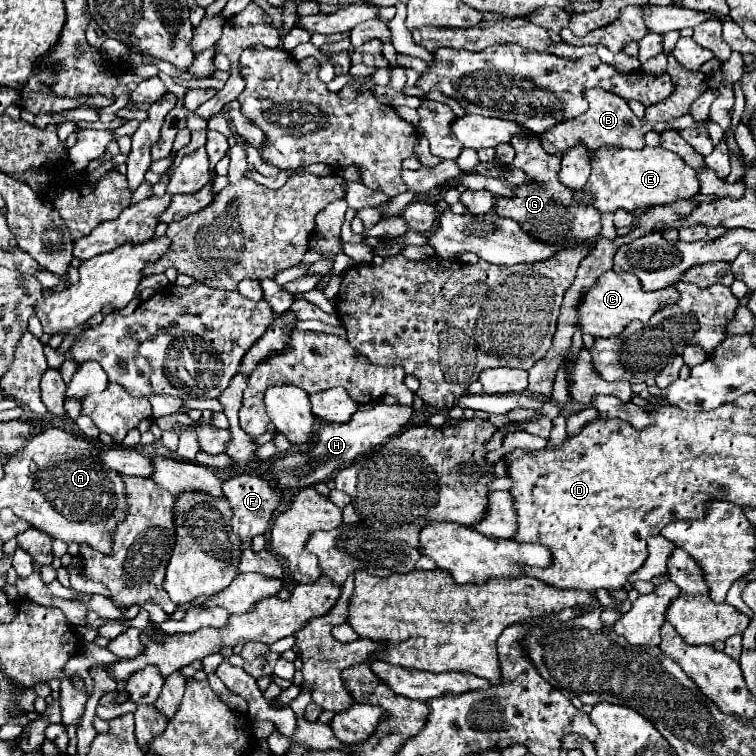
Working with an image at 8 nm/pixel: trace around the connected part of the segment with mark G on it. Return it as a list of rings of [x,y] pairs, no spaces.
[[[514,134],[510,144],[516,150],[516,156],[508,164],[508,170],[522,170],[530,182],[518,184],[518,186],[506,184],[514,192],[514,196],[508,198],[508,196],[494,194],[496,206],[492,212],[502,218],[510,218],[510,220],[518,222],[526,234],[530,234],[532,238],[536,238],[544,244],[568,248],[576,242],[596,238],[600,234],[600,212],[596,212],[588,204],[576,202],[574,190],[568,188],[566,184],[560,184],[558,172],[560,172],[562,154],[560,152],[556,152],[556,154],[544,152],[544,148],[540,146],[536,136]]]

